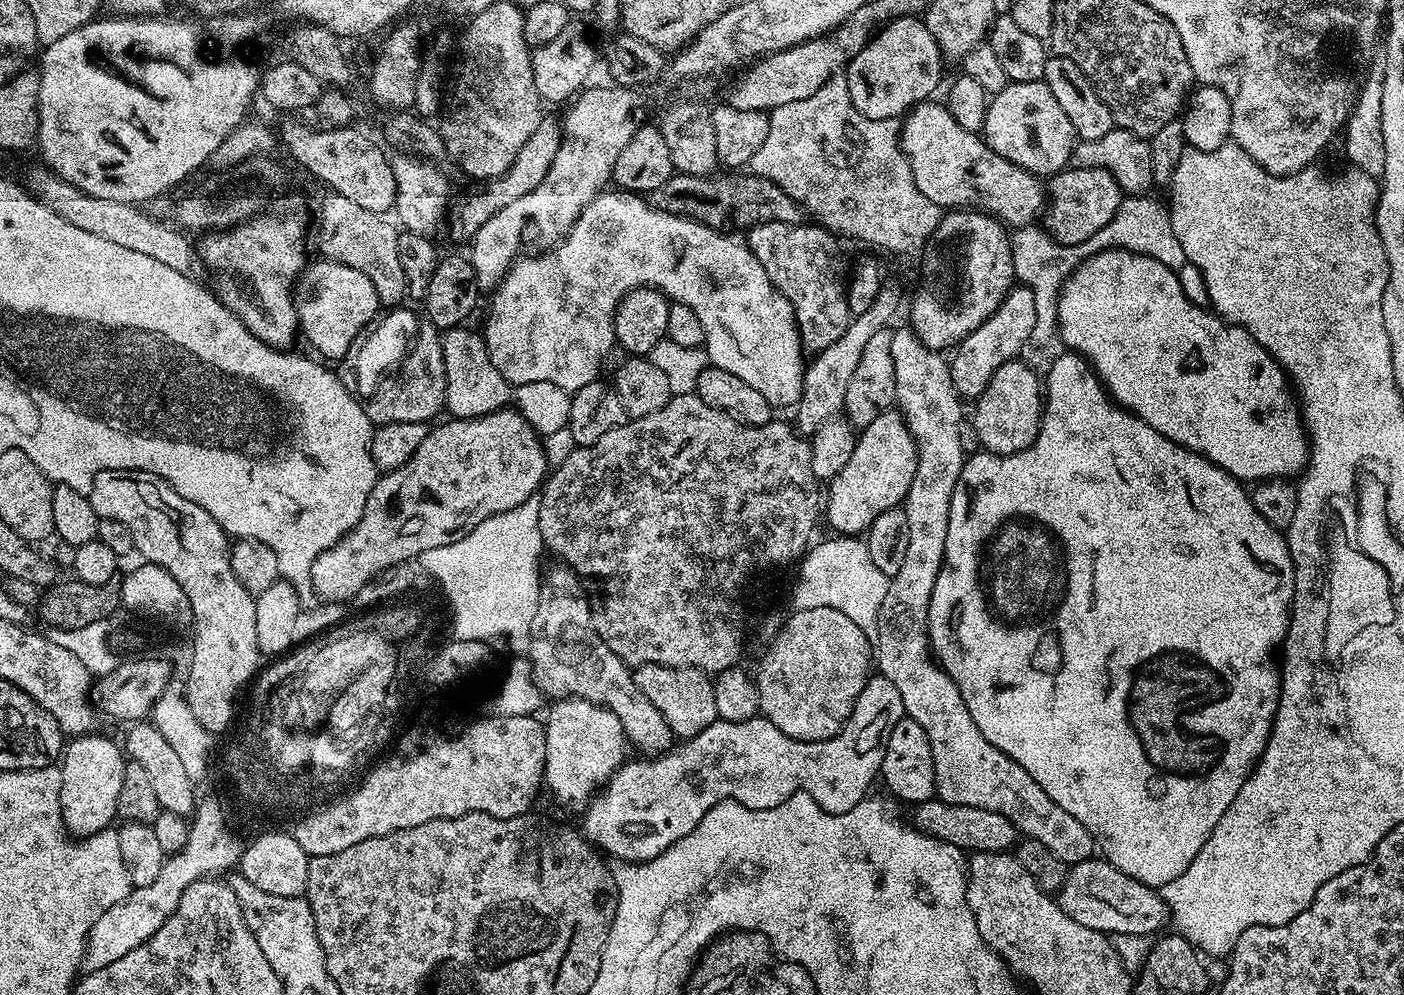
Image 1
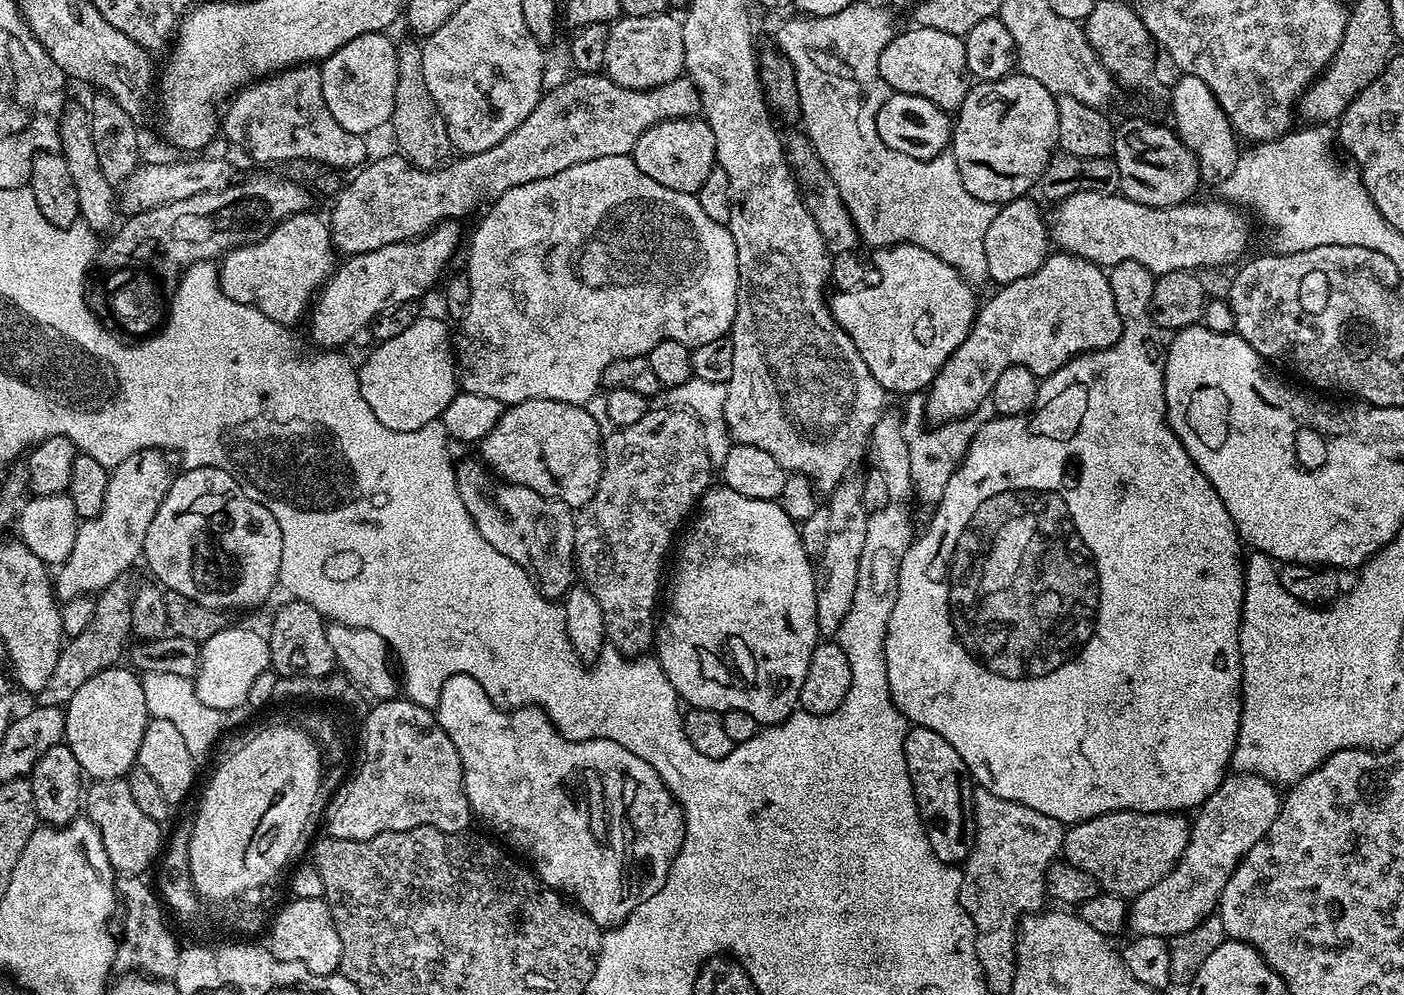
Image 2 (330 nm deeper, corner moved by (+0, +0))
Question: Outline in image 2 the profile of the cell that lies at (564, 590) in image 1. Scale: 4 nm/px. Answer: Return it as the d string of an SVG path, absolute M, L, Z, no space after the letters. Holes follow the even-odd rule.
M479 459L476 460L464 460L461 464L459 461L455 465L456 489L462 498L462 506L466 506L474 526L498 554L506 554L506 558L525 568L541 596L559 601L574 584L576 522L573 509L561 500L500 479Z

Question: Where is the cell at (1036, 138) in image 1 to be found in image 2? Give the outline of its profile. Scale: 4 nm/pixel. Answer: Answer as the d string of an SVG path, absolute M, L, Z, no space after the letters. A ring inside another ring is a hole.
M1009 74L1003 76L1000 80L985 80L976 82L971 85L966 94L966 98L962 102L962 106L955 113L954 123L952 125L952 143L950 151L954 162L958 162L958 174L962 178L962 186L966 190L970 190L970 194L974 194L974 198L978 198L987 204L1007 204L1010 200L1016 200L1019 196L1028 196L1029 193L1039 185L1040 175L1046 170L1046 166L1050 162L1050 158L1058 148L1058 106L1056 105L1056 97L1052 95L1050 90L1046 90L1046 86L1042 86L1042 82L1034 82L1034 78L1023 74Z

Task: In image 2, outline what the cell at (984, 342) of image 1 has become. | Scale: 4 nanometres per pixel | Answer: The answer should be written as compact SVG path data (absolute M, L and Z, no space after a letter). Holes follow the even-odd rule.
M1019 196L997 207L994 222L990 222L990 230L986 230L984 253L988 280L996 286L1018 282L1018 278L1034 274L1034 270L1044 264L1050 255L1050 237L1045 217L1042 212L1040 216L1040 208L1032 198Z

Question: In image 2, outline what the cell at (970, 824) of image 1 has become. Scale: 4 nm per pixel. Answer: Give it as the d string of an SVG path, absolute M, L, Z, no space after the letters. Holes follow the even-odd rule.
M1107 812L1065 831L1062 856L1078 870L1098 878L1103 891L1131 898L1158 886L1186 850L1190 820L1178 812Z

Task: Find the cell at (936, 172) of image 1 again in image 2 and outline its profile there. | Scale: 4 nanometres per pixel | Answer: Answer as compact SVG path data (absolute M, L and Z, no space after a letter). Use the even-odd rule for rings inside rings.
M1075 192L1070 194L1067 198L1059 201L1055 205L1056 208L1052 213L1047 213L1046 223L1048 226L1048 234L1051 243L1055 245L1057 249L1069 252L1071 256L1081 256L1086 258L1090 262L1100 265L1101 268L1107 270L1113 268L1118 262L1126 262L1127 260L1133 260L1138 262L1142 266L1146 266L1146 270L1150 270L1153 276L1164 276L1168 272L1186 272L1189 270L1201 270L1207 264L1224 264L1238 256L1243 257L1244 251L1248 248L1248 239L1252 236L1252 228L1248 225L1248 220L1243 216L1245 213L1241 211L1237 205L1231 202L1225 202L1223 199L1217 198L1217 200L1208 200L1205 204L1196 204L1197 202L1189 202L1187 204L1176 204L1173 208L1151 208L1150 206L1142 206L1138 202L1134 202L1130 198L1126 198L1122 194L1113 194L1110 192Z

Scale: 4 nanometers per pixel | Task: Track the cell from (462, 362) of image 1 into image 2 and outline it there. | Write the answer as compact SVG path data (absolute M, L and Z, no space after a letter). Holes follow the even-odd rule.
M420 314L410 326L406 326L406 330L402 330L402 334L381 340L375 347L365 358L364 365L361 363L358 368L362 398L366 398L366 406L370 406L374 418L395 432L416 432L422 426L439 421L458 391L458 369L447 326L436 316Z

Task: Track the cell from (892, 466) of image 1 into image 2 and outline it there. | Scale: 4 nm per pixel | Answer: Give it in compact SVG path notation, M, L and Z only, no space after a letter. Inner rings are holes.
M1056 250L1049 255L1034 274L1026 278L1018 278L1018 282L1010 282L995 289L996 293L988 301L979 305L968 337L950 354L950 358L942 366L926 392L926 412L936 422L951 422L971 417L972 411L980 403L987 401L992 395L994 382L998 382L998 374L1006 370L1006 366L1026 366L1038 378L1057 372L1067 360L1073 360L1084 352L1097 352L1103 348L1114 346L1124 329L1122 308L1118 296L1114 293L1114 285L1108 280L1108 274L1100 265L1090 262L1081 256L1071 256L1069 252Z

